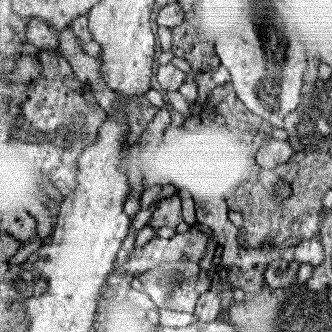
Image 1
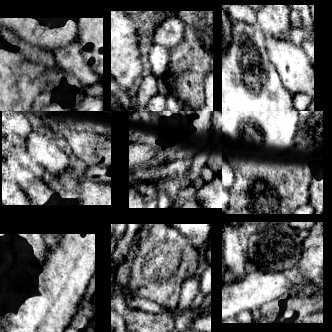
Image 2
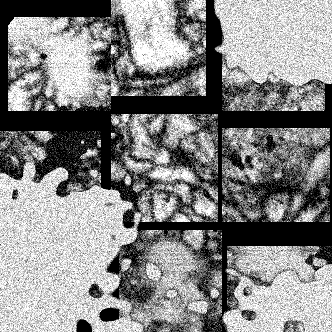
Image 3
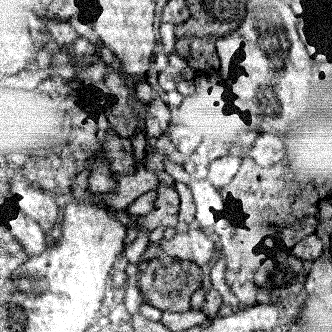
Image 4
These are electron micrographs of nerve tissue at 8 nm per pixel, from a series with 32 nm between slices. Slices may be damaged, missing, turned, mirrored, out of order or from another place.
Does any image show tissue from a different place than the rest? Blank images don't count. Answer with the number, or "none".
none

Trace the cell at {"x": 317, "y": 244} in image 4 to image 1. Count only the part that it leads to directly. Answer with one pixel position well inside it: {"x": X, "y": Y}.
{"x": 310, "y": 252}

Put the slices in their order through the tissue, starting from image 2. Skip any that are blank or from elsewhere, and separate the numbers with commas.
2, 3, 4, 1

